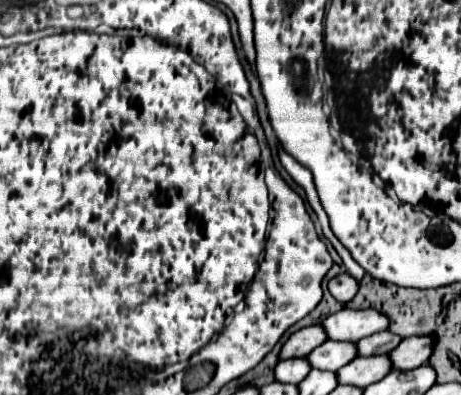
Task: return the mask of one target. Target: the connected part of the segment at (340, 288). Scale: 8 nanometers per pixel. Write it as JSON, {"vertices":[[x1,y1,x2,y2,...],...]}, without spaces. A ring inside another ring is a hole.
{"vertices":[[341,273,341,275,333,277,333,279,327,283,327,287,329,287,329,293,331,293,337,301,347,303,347,301,351,301,351,299,355,297,355,293,357,293,357,289,359,289,359,283,357,283,349,273]]}

